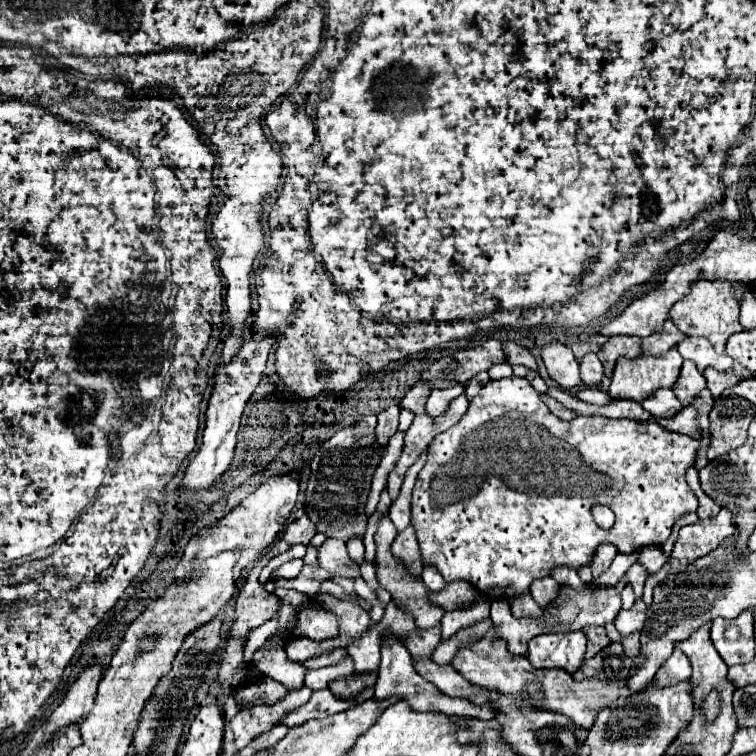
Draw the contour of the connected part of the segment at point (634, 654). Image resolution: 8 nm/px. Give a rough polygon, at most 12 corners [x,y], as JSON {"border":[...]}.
{"border":[[638,635],[622,639],[628,651],[626,656],[640,659],[640,639]]}

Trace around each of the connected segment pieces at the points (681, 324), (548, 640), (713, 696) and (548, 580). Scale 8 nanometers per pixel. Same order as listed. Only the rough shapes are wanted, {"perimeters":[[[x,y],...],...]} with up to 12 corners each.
{"perimeters":[[[700,277],[670,309],[682,333],[724,353],[742,331],[728,281]],[[584,631],[540,635],[528,645],[536,669],[574,673],[584,659]],[[718,691],[710,693],[704,701],[706,721],[718,717]],[[552,577],[536,579],[530,595],[540,607],[556,599],[560,585]]]}

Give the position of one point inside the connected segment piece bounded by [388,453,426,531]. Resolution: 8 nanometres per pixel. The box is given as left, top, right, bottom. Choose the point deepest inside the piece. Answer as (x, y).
(399, 512)

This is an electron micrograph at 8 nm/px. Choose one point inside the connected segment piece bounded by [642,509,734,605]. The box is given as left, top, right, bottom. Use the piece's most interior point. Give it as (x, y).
(697, 540)

